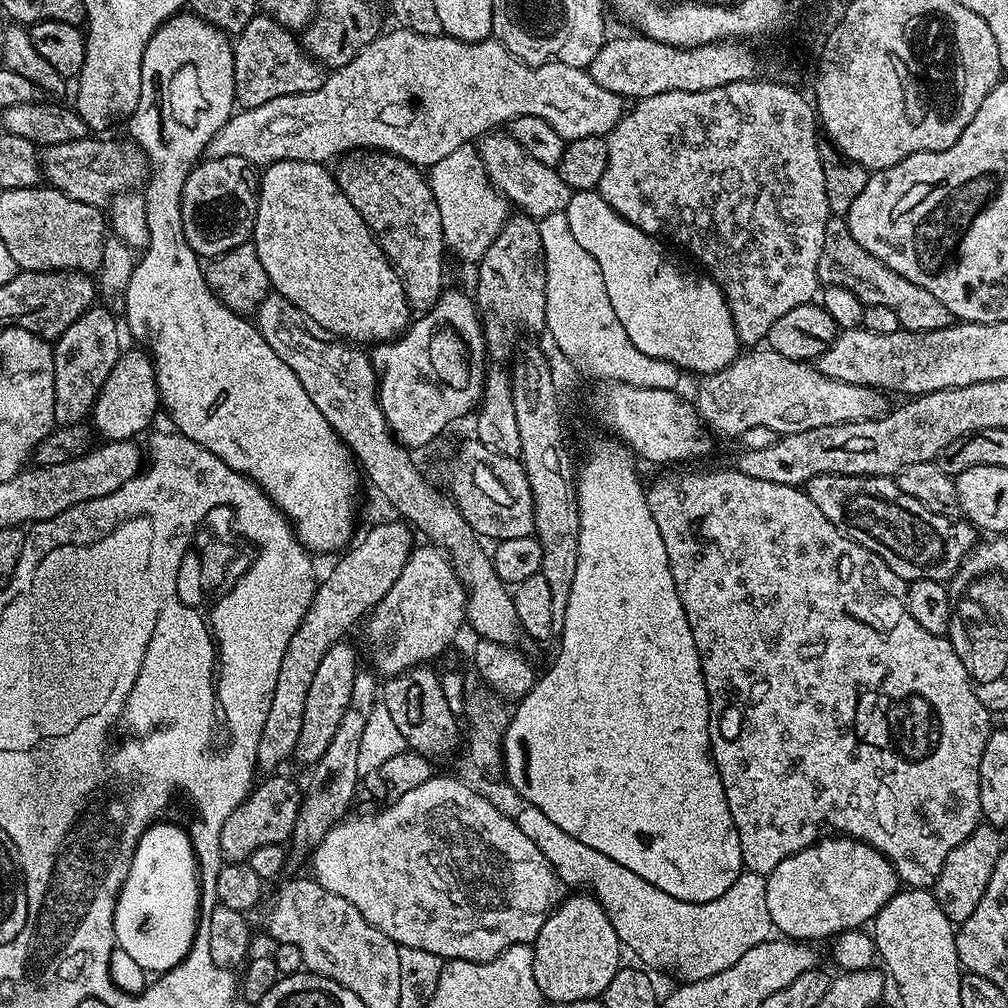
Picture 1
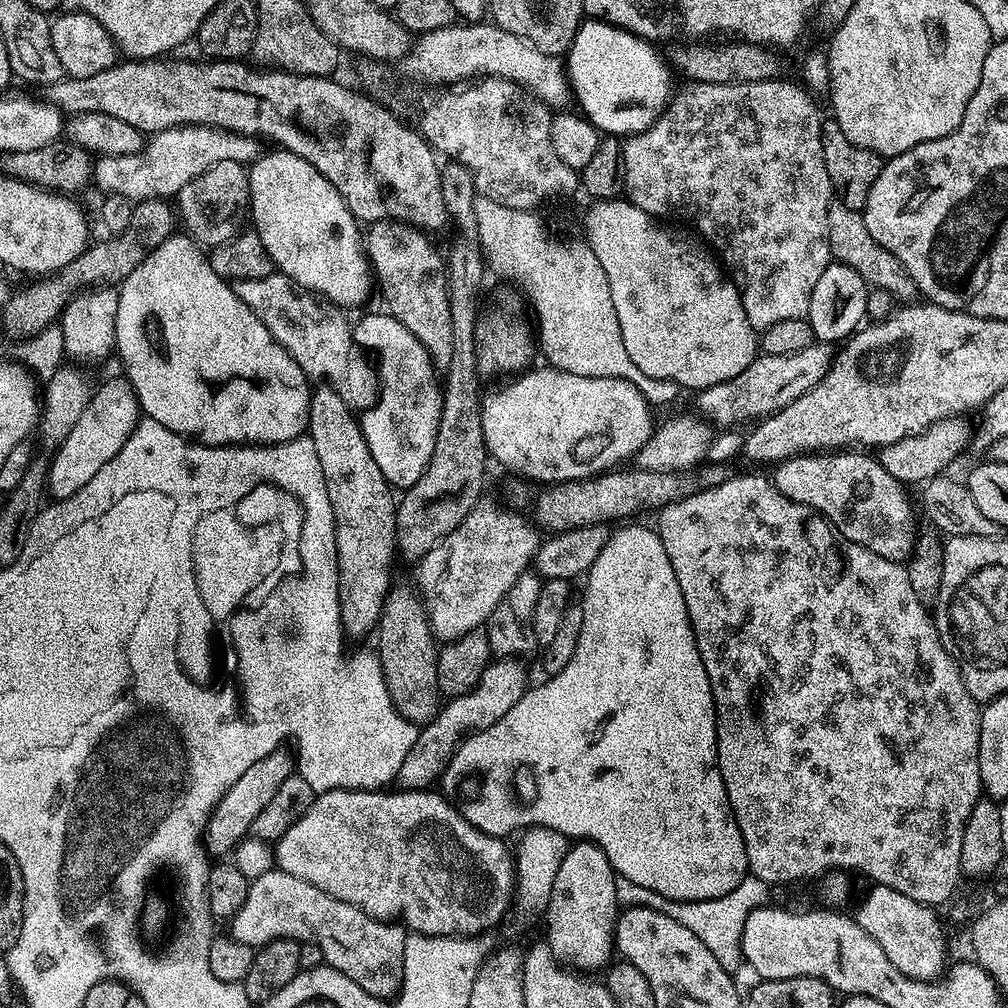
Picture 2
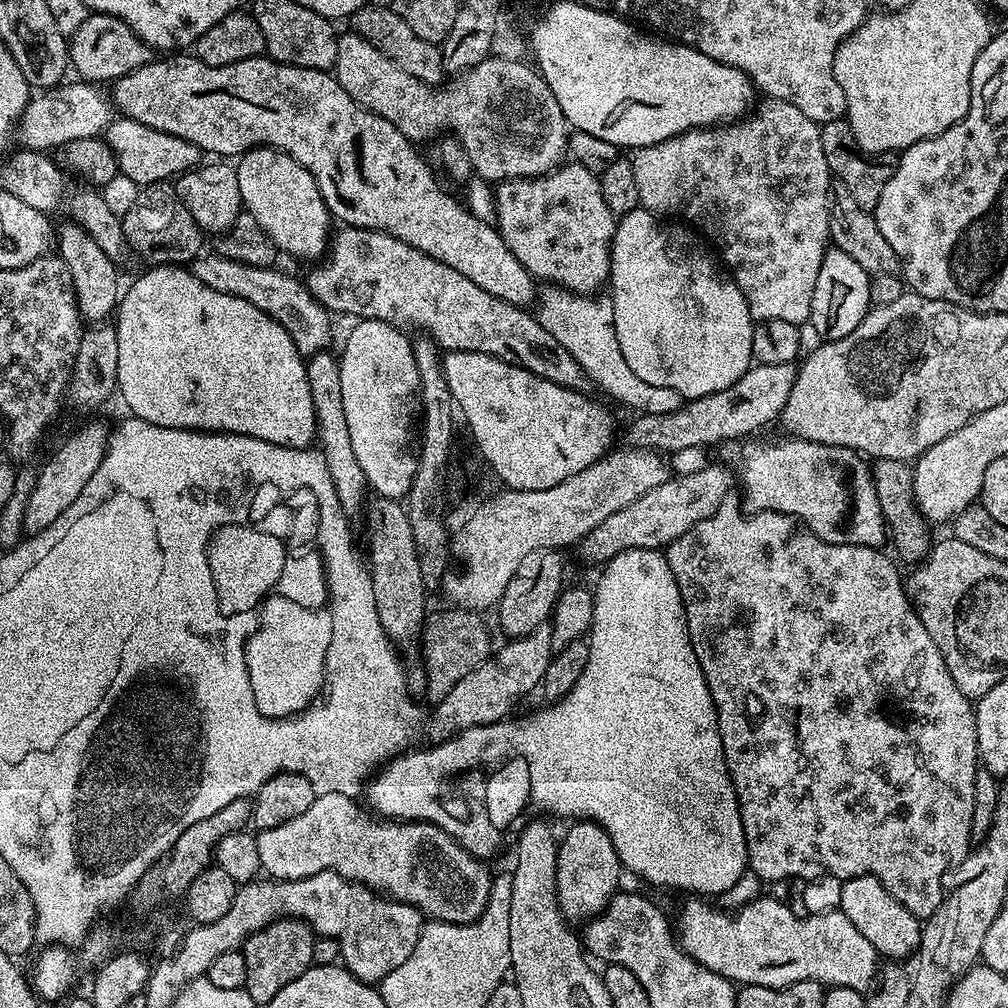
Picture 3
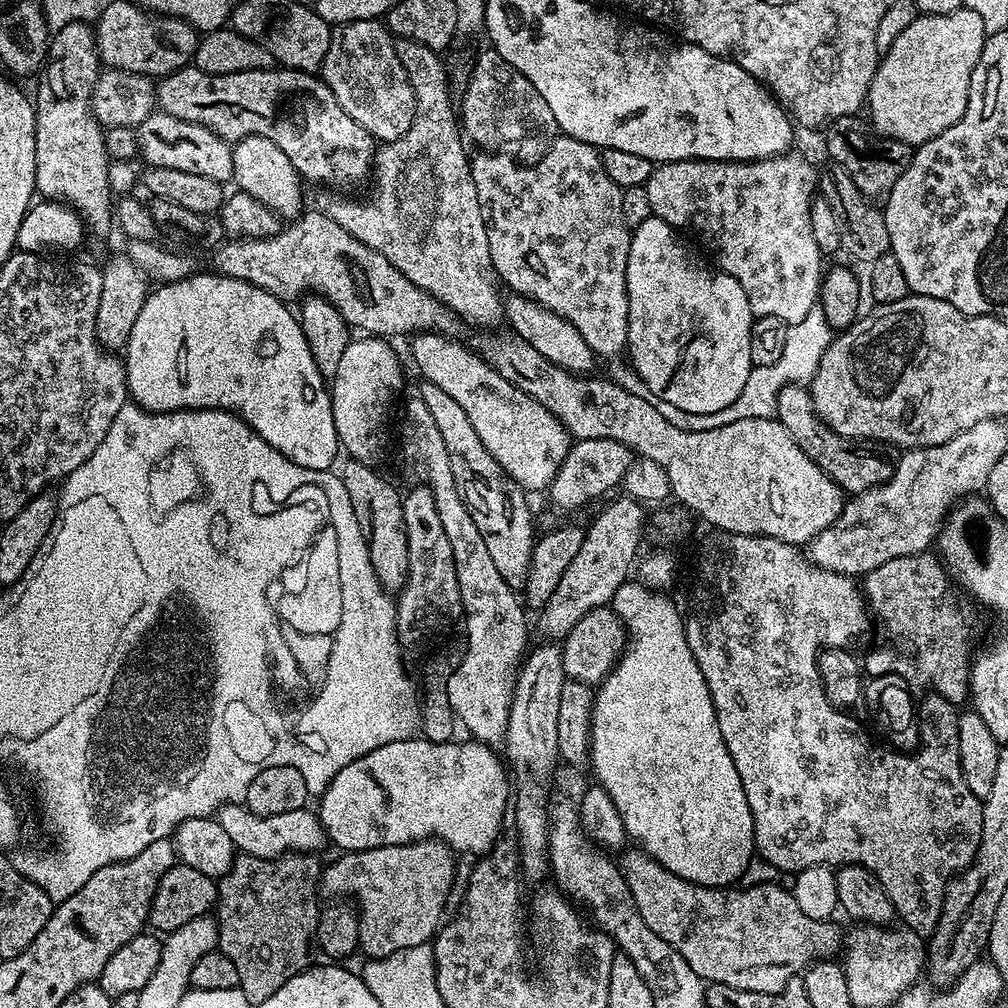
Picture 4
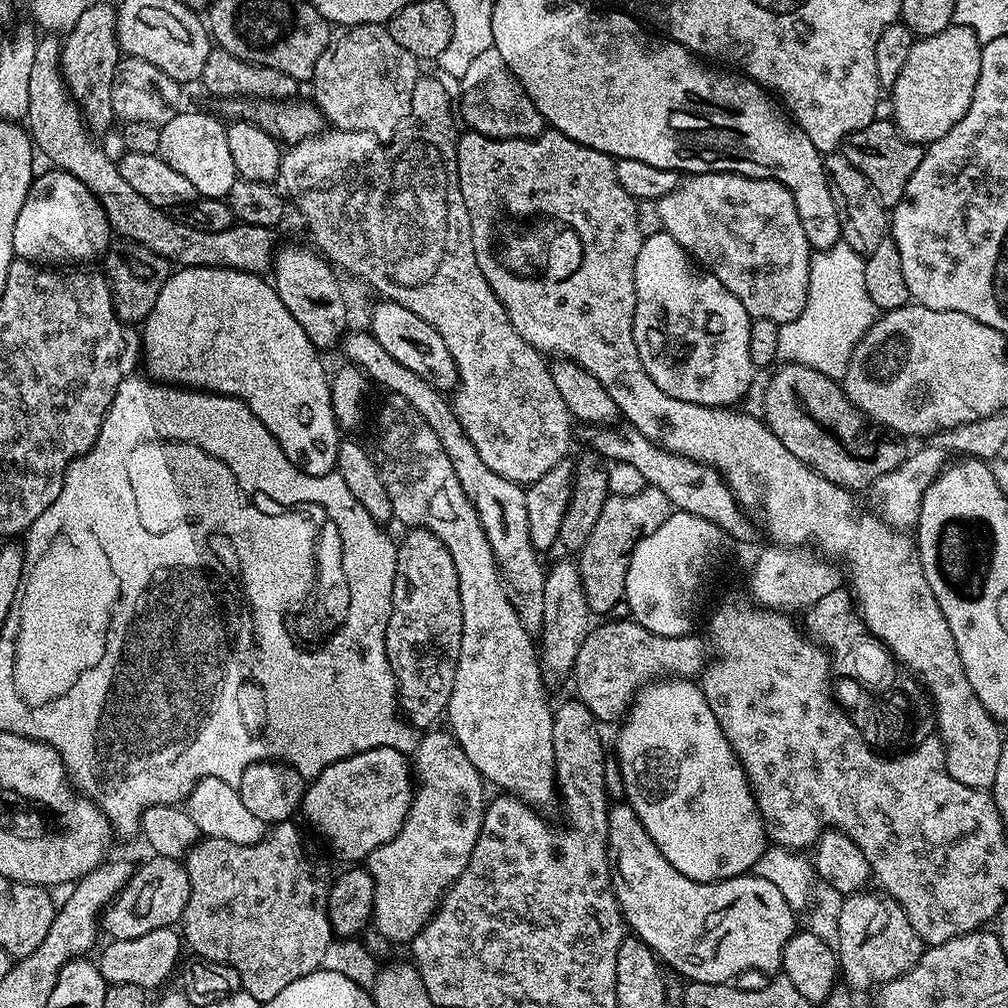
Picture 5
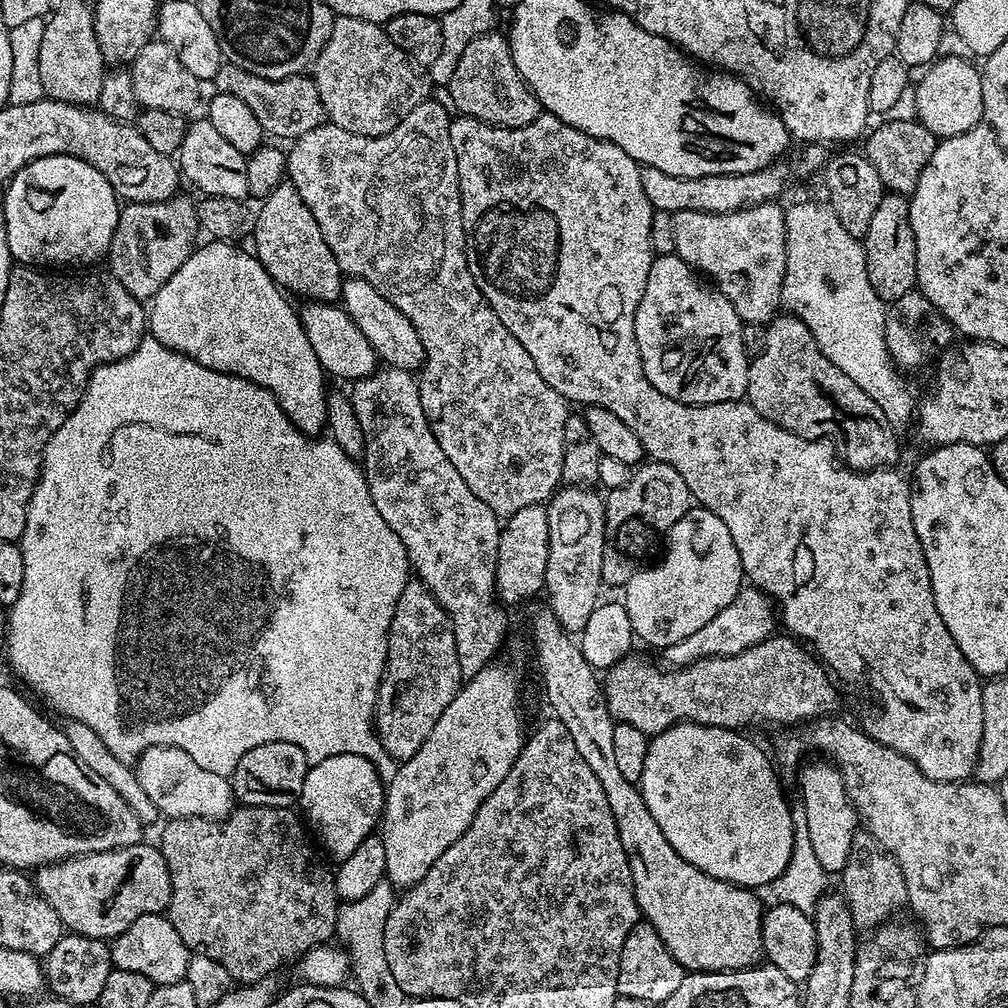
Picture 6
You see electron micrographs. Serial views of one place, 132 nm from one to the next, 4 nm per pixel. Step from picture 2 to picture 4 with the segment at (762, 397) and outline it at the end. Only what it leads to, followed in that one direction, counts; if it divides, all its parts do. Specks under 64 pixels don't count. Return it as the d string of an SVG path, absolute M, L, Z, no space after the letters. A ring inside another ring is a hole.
M604 438L576 440L569 447L566 458L552 479L551 486L546 490L546 496L552 499L556 508L564 512L572 512L582 504L588 504L599 496L607 497L611 488L619 489L624 482L626 470L630 470L634 453L622 442L614 442Z

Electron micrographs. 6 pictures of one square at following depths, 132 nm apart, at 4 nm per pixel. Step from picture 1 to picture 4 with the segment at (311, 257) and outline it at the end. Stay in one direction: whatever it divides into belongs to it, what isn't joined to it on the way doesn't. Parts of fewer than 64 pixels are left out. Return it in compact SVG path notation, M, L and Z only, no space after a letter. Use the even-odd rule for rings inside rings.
M247 136L232 144L232 157L234 158L234 170L232 180L239 191L250 194L250 198L256 198L262 202L281 221L291 222L301 215L304 204L304 188L302 177L296 171L294 162L270 142L270 138L261 136Z

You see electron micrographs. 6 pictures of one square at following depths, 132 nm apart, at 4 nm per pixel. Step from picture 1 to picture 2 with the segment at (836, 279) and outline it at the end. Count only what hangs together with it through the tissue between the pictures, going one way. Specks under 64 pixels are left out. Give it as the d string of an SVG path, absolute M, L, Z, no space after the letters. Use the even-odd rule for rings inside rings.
M833 202L828 207L828 241L833 261L850 266L850 270L858 270L858 274L862 274L869 286L886 290L897 302L912 302L917 299L918 289L914 278L910 278L906 266L902 266L902 262L898 262L898 258L894 258L890 250L878 246L878 242L870 238L870 230L866 230L866 222L861 213L850 210L850 206Z

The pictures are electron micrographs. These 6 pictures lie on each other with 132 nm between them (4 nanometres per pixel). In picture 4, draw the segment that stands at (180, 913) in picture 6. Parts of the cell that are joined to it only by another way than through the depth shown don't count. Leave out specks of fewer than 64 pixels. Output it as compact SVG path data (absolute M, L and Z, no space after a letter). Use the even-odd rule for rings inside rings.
M287 852L274 858L237 855L232 869L219 877L216 885L216 907L214 919L218 938L219 951L234 962L240 979L239 991L246 994L249 1005L258 1006L270 998L277 990L282 990L290 978L302 974L313 967L312 952L316 948L316 931L322 907L316 901L316 892L320 882L322 860L311 852Z

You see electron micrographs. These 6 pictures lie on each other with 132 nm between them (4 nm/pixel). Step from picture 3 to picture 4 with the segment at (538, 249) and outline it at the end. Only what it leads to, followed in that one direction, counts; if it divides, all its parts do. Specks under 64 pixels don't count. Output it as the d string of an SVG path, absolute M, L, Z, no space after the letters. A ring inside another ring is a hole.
M560 134L535 162L517 162L500 150L480 150L475 154L470 160L472 181L474 190L478 190L478 206L486 226L495 275L501 281L504 279L515 295L538 302L566 318L586 338L586 346L597 357L616 356L619 352L621 355L628 346L626 258L630 254L632 233L626 222L622 222L622 189L610 182L606 170L602 170L598 149Z

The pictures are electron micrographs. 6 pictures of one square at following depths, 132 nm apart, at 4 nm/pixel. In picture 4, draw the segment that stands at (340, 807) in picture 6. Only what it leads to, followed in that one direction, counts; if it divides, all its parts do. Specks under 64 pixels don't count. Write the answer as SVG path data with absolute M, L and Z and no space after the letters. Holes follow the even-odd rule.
M425 738L390 742L338 770L330 786L318 798L318 815L325 837L331 843L333 840L344 852L364 852L367 848L398 846L429 838L444 841L453 853L469 852L472 858L491 852L502 836L503 792L508 788L508 780L504 777L499 758L489 745L456 743L436 744Z

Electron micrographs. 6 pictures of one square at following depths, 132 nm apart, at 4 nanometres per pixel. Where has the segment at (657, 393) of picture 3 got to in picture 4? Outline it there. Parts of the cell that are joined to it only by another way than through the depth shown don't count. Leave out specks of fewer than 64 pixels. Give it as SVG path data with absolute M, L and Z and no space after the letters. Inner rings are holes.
M819 306L812 308L810 314L806 314L806 318L802 318L802 322L788 325L786 347L782 350L778 362L774 362L774 366L753 368L750 378L746 378L746 386L742 386L742 394L738 394L738 398L734 402L730 402L730 406L726 406L726 410L718 410L715 414L690 414L686 410L680 409L679 406L673 406L671 402L662 402L662 398L654 395L642 383L640 375L631 367L616 368L610 372L610 376L630 394L638 394L638 398L646 398L646 402L650 402L654 406L654 410L658 410L658 414L662 414L662 418L666 418L666 422L670 422L670 426L678 426L678 430L690 430L691 432L714 430L718 426L730 426L730 422L742 422L746 418L773 419L776 414L776 395L788 384L811 381L822 362L822 354L826 354L833 339L834 329L826 322L823 310Z

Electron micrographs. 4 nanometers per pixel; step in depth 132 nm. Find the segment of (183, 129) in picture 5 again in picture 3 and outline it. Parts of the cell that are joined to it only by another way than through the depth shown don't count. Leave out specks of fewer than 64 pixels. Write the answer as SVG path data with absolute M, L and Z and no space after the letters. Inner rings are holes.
M129 116L113 119L104 129L102 139L108 143L110 150L114 150L114 158L118 158L119 175L134 178L134 182L141 186L171 181L191 172L202 160L200 148L186 142L186 138L142 126L142 122L134 122Z

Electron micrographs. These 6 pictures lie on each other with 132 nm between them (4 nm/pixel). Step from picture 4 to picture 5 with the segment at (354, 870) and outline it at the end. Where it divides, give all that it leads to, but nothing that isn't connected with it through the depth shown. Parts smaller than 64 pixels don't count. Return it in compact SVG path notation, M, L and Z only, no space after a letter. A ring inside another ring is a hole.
M429 731L421 735L420 745L414 753L415 788L412 805L408 811L402 830L390 842L378 846L368 855L366 867L370 878L374 878L374 910L372 918L375 931L378 931L393 945L407 945L431 920L444 893L452 887L455 880L466 870L470 854L478 842L480 827L484 821L486 807L486 781L480 772L466 758L462 746L452 737L451 731Z

